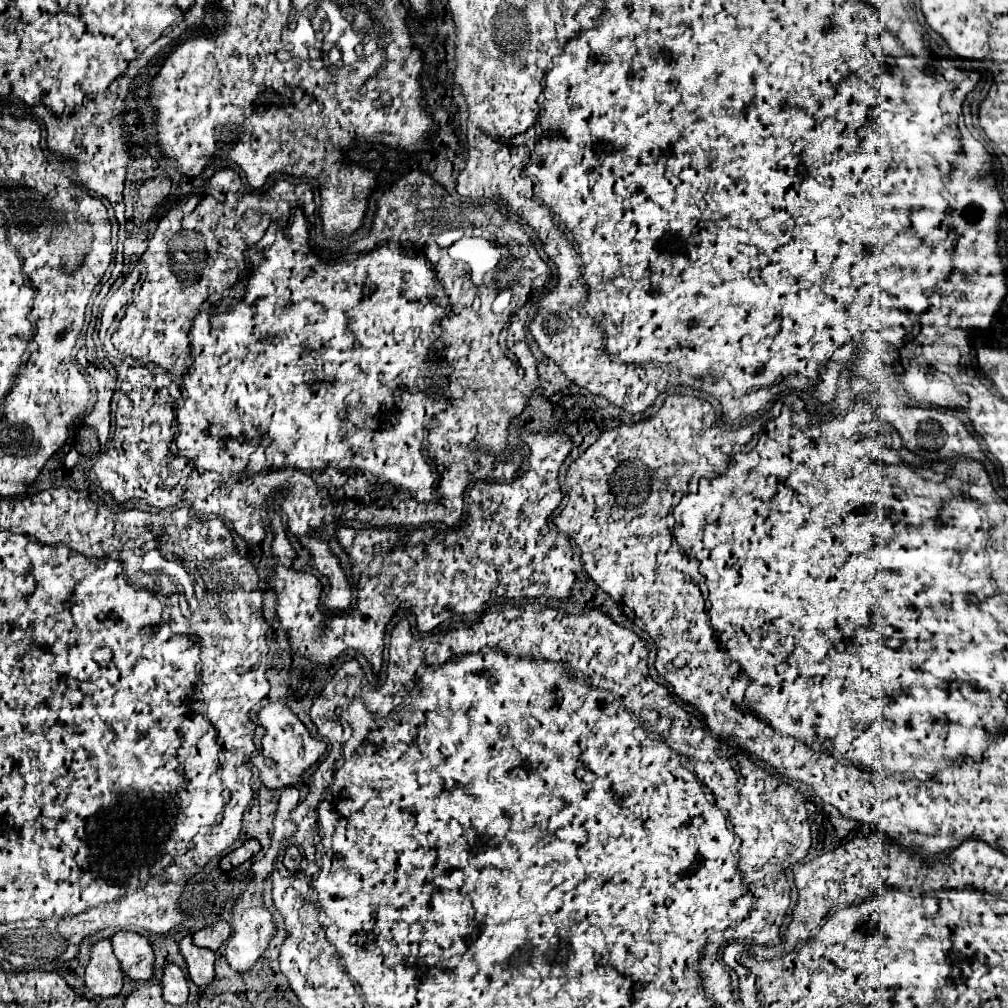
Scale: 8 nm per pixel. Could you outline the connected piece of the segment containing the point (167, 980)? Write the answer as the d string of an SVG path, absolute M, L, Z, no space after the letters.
M167 964L163 970L163 1000L173 1004L173 1006L181 1006L187 1002L189 996L189 986L187 986L187 978L183 974L183 970L175 964Z

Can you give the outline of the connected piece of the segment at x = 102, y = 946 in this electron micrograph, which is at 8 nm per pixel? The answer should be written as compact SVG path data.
M99 940L93 944L91 962L85 970L85 986L93 996L113 998L123 988L123 970L113 954L109 940Z

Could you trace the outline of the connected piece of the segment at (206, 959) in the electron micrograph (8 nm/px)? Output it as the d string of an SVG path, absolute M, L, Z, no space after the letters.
M191 936L183 938L181 944L181 954L185 956L187 960L187 972L189 972L189 978L201 986L201 988L207 988L213 978L215 978L215 970L213 970L213 962L215 962L215 952L213 950L205 950L205 948L199 948L191 942Z

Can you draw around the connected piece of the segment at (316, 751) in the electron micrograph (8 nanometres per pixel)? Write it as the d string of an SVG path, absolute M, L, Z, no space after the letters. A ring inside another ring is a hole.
M269 702L259 712L259 724L265 726L267 732L263 738L263 750L261 754L251 758L251 764L259 770L259 778L269 790L279 790L299 784L303 772L311 768L327 750L325 740L313 738L305 728L305 724L281 702Z

